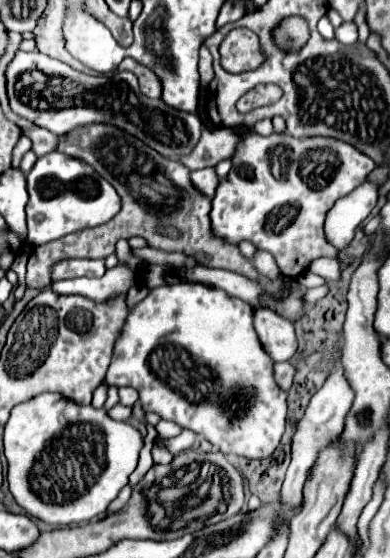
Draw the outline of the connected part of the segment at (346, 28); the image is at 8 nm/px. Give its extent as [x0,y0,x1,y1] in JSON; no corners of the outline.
[334,23,358,45]

